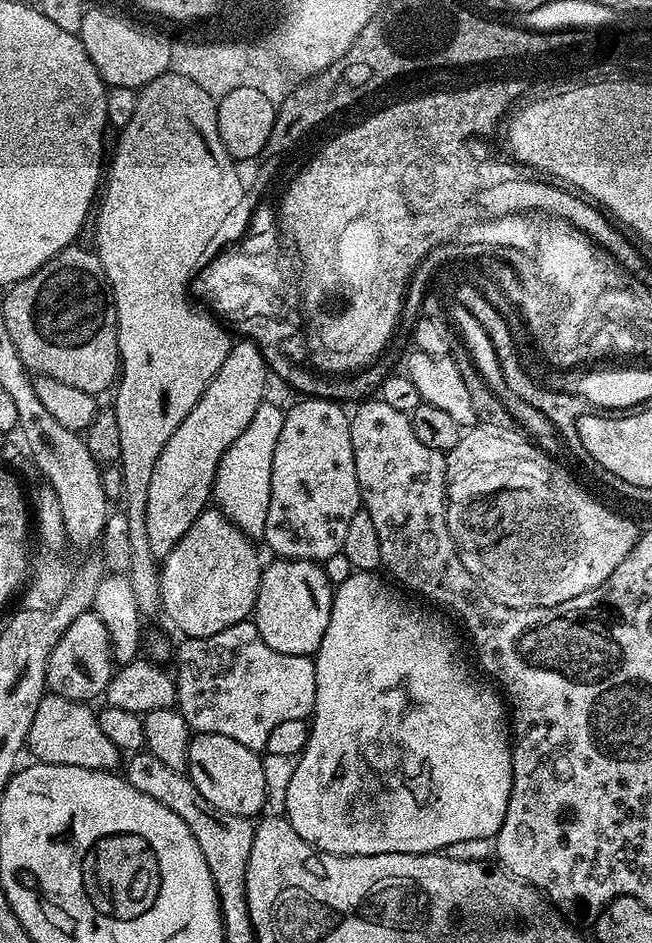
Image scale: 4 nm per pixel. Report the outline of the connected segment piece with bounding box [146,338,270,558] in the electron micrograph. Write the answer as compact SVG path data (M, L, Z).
M240 338L233 343L230 354L226 354L226 362L222 362L222 370L206 386L202 398L182 418L182 426L170 434L170 442L158 454L158 462L154 466L154 475L150 478L150 495L146 498L146 527L147 537L150 538L150 547L157 558L163 558L170 554L170 550L194 526L194 522L204 513L205 508L209 507L212 494L212 484L216 481L216 471L222 462L222 454L230 450L230 446L250 426L250 418L258 410L258 406L265 403L264 383L270 377L270 369L266 363L265 353L259 344L247 339Z

